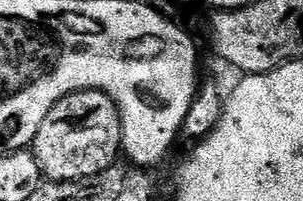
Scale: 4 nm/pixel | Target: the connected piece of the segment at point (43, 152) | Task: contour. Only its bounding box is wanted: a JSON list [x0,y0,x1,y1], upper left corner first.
[32,89,122,181]

